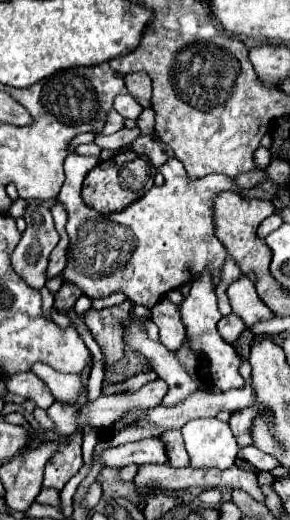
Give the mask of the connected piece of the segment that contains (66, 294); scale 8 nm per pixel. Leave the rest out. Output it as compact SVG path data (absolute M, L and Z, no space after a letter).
M64 282L64 286L58 290L58 294L56 294L56 298L54 298L54 308L56 308L60 314L68 314L68 312L74 308L74 304L76 304L76 300L78 300L80 296L82 296L82 292L80 292L78 286Z

